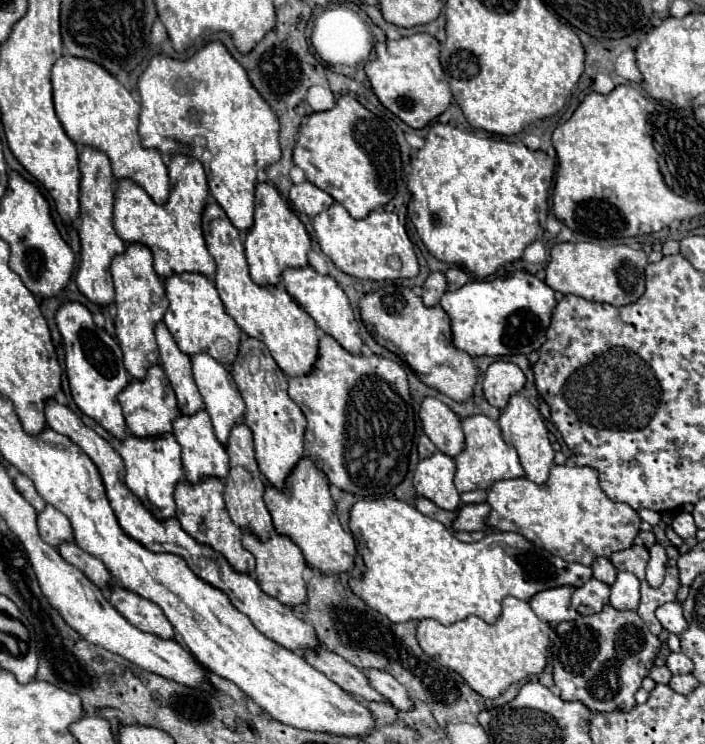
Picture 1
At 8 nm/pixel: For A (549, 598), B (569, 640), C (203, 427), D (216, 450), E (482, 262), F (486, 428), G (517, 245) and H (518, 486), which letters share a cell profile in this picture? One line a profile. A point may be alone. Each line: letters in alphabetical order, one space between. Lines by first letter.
A
B
C D
E G
F
H

